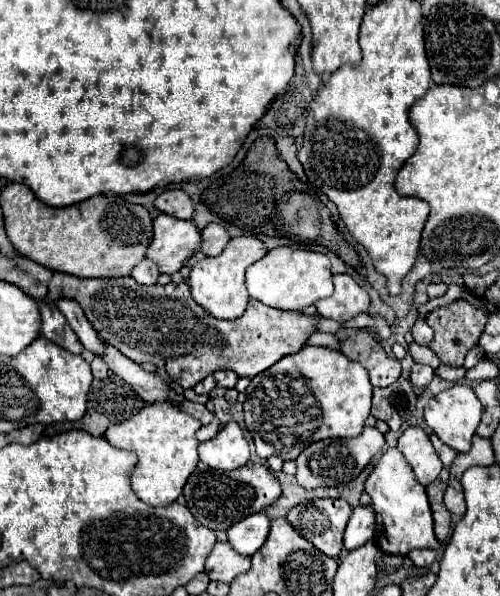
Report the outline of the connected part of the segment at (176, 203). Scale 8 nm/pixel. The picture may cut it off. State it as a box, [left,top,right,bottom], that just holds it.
[155,190,193,220]

